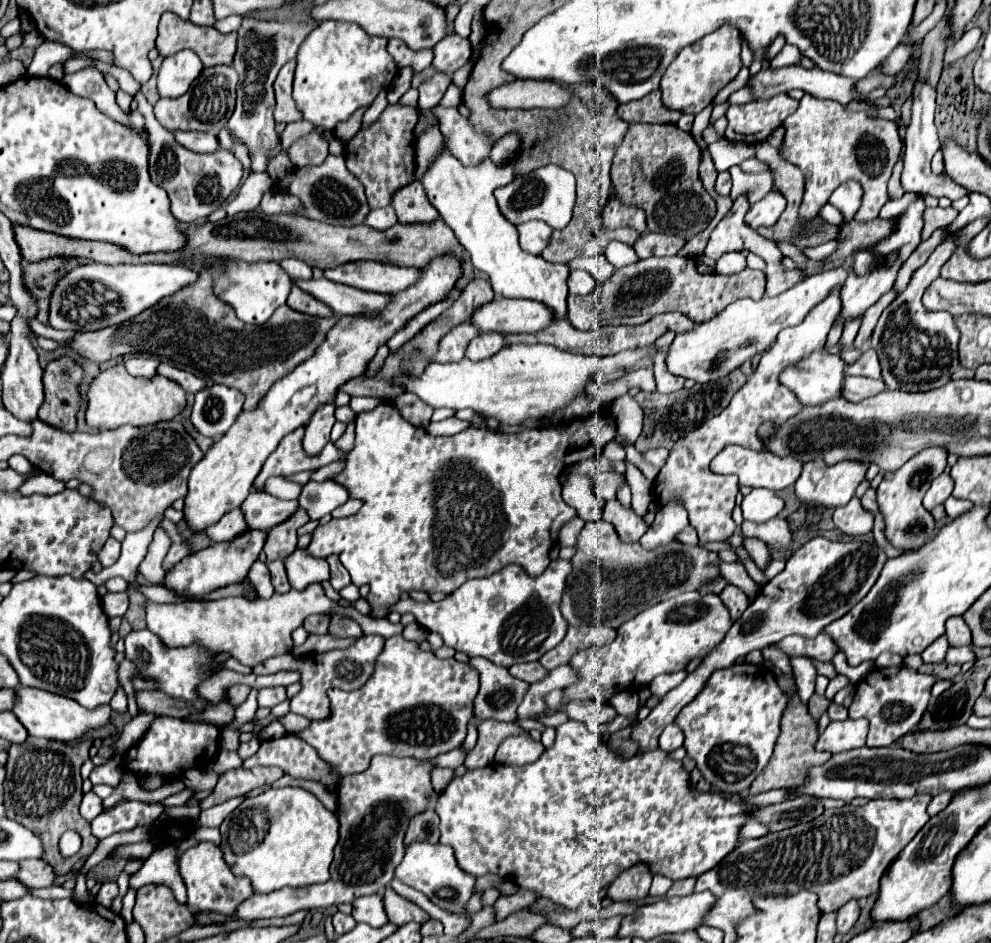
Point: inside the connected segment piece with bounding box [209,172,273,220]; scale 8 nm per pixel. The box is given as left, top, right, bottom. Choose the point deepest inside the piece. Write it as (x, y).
(250, 194)

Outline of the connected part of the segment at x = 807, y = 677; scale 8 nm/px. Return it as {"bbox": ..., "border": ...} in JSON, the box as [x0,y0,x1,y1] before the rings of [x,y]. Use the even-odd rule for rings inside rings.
{"bbox":[791,656,817,704],"border":[[[793,656],[791,664],[793,664],[793,672],[795,672],[795,682],[799,688],[799,700],[803,704],[807,704],[809,698],[815,694],[817,670],[807,656]]]}

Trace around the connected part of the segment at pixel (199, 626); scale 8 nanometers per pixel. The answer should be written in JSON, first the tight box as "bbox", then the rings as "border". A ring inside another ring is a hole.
{"bbox":[147,584,403,666],"border":[[[309,584],[305,590],[289,590],[287,594],[273,594],[269,600],[247,600],[245,596],[229,596],[219,600],[187,600],[179,604],[153,604],[147,602],[147,628],[161,636],[161,640],[171,646],[189,646],[199,640],[203,646],[213,652],[229,652],[241,664],[255,666],[259,660],[281,656],[293,650],[293,630],[303,624],[303,620],[311,614],[321,612],[343,612],[343,616],[351,616],[361,624],[365,634],[379,634],[383,638],[391,638],[393,634],[401,634],[403,626],[393,624],[387,618],[369,618],[359,614],[351,606],[341,606],[339,602],[329,600],[323,594],[321,584]]]}

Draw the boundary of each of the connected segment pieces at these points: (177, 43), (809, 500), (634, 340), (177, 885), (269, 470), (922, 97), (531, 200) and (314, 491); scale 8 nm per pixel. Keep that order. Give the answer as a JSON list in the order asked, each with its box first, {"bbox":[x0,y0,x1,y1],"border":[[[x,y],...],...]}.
[{"bbox":[157,12,237,66],"border":[[[165,12],[161,16],[161,24],[159,24],[159,38],[157,38],[157,50],[159,56],[171,56],[183,48],[191,48],[199,54],[203,66],[217,66],[217,64],[231,64],[233,56],[235,56],[235,46],[237,46],[237,36],[235,32],[231,34],[221,34],[215,26],[199,26],[193,24],[191,20],[183,20],[179,16],[175,16],[173,12]]]},{"bbox":[795,460,867,508],"border":[[[811,460],[803,466],[803,476],[795,482],[795,496],[803,504],[837,508],[847,504],[859,482],[865,478],[867,464],[843,460],[827,466],[823,460]]]},{"bbox":[505,312,695,356],"border":[[[667,312],[667,314],[661,314],[661,316],[653,316],[651,320],[647,320],[647,324],[639,324],[639,326],[603,326],[599,330],[587,330],[587,332],[579,332],[577,328],[571,328],[571,322],[567,318],[563,318],[563,320],[553,322],[549,328],[545,328],[545,330],[541,330],[537,334],[507,334],[505,344],[543,342],[543,344],[553,344],[553,346],[569,350],[569,352],[577,352],[577,354],[609,356],[609,354],[617,354],[617,352],[629,350],[629,348],[651,346],[667,330],[673,330],[673,332],[679,334],[679,332],[687,332],[691,328],[695,328],[695,324],[691,320],[687,320],[687,316],[683,316],[679,312]]]},{"bbox":[129,848,187,904],"border":[[[175,848],[155,850],[145,860],[141,870],[131,876],[131,882],[129,882],[131,888],[141,888],[145,884],[167,884],[181,904],[187,900],[185,884],[183,884],[183,880],[179,876],[179,868],[177,868]]]},{"bbox":[255,428,348,490],"border":[[[297,428],[295,432],[287,434],[279,448],[269,456],[265,462],[263,474],[255,478],[255,488],[261,490],[271,476],[291,476],[303,470],[313,470],[320,468],[334,461],[345,461],[348,453],[340,451],[331,441],[323,448],[321,454],[315,457],[309,457],[303,452],[303,432],[305,428]]]},{"bbox":[901,84,967,200],"border":[[[919,84],[915,88],[915,100],[913,100],[913,114],[911,124],[907,126],[905,136],[905,152],[903,152],[903,174],[901,174],[901,186],[905,192],[921,192],[931,196],[947,196],[950,200],[957,200],[967,194],[967,190],[959,184],[955,184],[949,176],[937,176],[931,172],[931,158],[939,150],[939,138],[935,124],[933,124],[933,112],[935,112],[935,90],[929,84]]]},{"bbox":[495,164,575,228],"border":[[[547,164],[537,168],[535,172],[529,172],[527,176],[515,178],[511,184],[497,188],[495,198],[499,204],[501,214],[511,222],[511,224],[523,224],[527,220],[545,220],[553,228],[565,228],[573,216],[573,206],[575,206],[575,176],[567,172],[565,168],[559,168],[557,164]]]},{"bbox":[299,480,349,520],"border":[[[335,480],[323,482],[307,482],[299,496],[299,506],[307,508],[311,520],[319,520],[325,514],[331,514],[337,506],[341,506],[349,498],[349,488]]]}]

